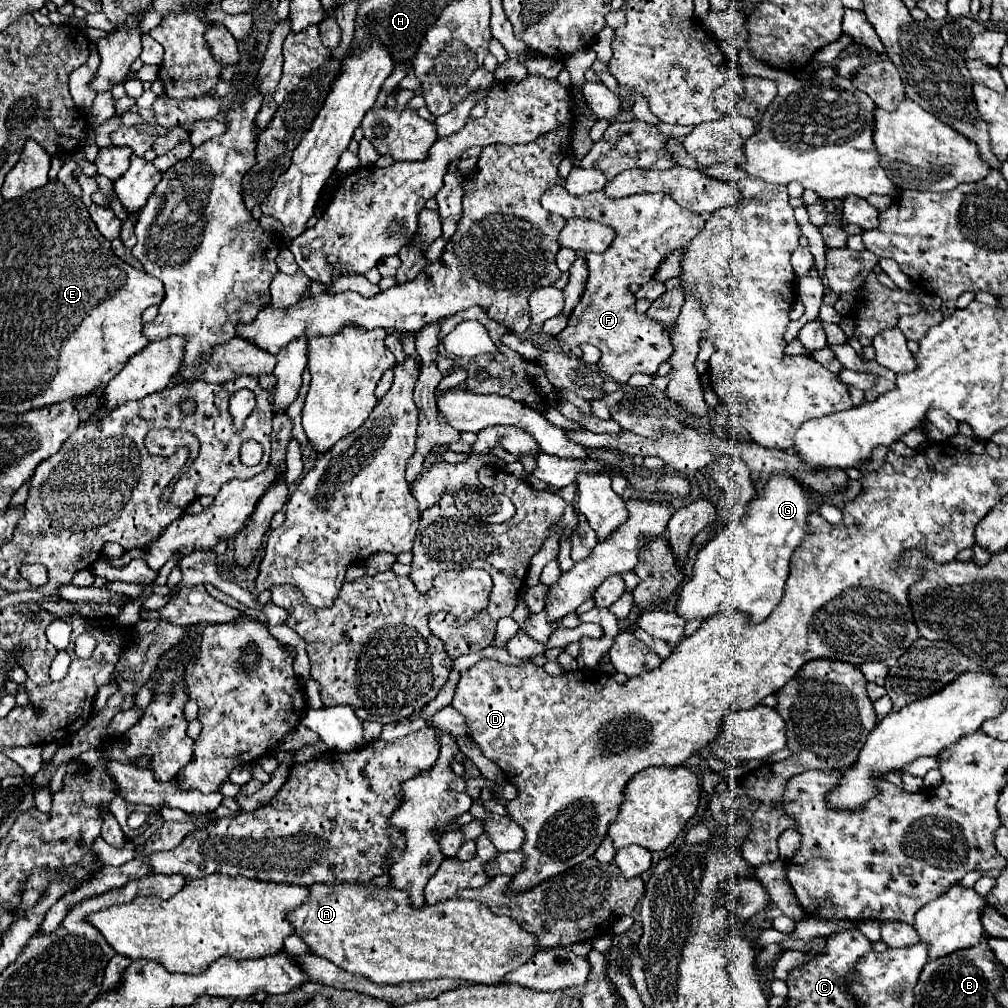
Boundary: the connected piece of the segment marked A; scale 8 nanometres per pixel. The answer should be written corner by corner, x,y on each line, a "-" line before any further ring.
312,885
310,897
304,905
288,913
296,935
310,945
314,955
320,955
338,967
368,977
376,983
414,983
432,979
456,979
482,985
506,985
504,977
512,969
526,963
536,953
536,935
530,935
518,921
492,915
492,911
478,901
448,899
436,907
414,909
404,891
392,887
366,887
366,885

